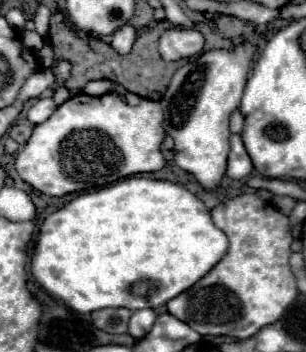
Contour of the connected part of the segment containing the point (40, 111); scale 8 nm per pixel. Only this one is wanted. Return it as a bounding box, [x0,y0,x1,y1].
[27,98,57,124]

